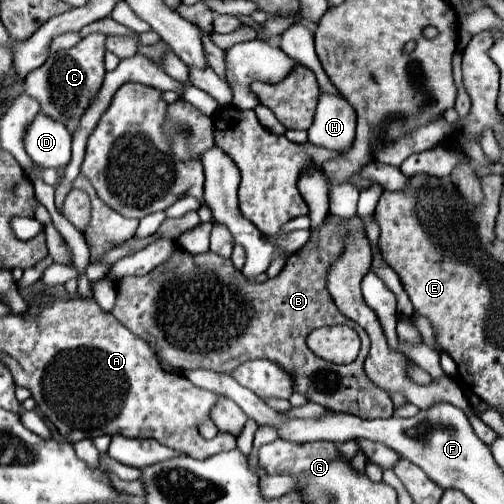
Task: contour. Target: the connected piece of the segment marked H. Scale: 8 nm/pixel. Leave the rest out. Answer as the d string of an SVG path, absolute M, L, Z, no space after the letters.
M324 92L318 100L314 122L308 128L308 140L314 146L342 154L348 148L352 148L354 138L356 138L354 108L342 96Z

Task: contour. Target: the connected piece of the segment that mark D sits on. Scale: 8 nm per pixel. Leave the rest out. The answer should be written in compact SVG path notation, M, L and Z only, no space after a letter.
M38 112L26 126L22 140L26 154L38 166L60 168L70 162L70 136L66 126L44 112Z

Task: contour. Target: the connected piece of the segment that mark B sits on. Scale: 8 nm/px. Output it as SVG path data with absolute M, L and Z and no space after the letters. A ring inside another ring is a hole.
M324 220L316 230L316 244L310 240L288 258L278 276L262 284L248 284L228 258L214 252L192 256L176 248L172 258L150 274L122 278L112 312L132 334L146 340L172 370L206 368L230 372L246 358L268 358L290 372L294 390L300 390L310 402L360 418L389 418L394 413L389 394L362 370L368 354L368 334L338 312L326 288L328 270L344 250L344 236L348 236L344 224ZM324 324L346 324L358 332L362 348L354 362L346 366L316 366L316 356L306 348L306 336Z

